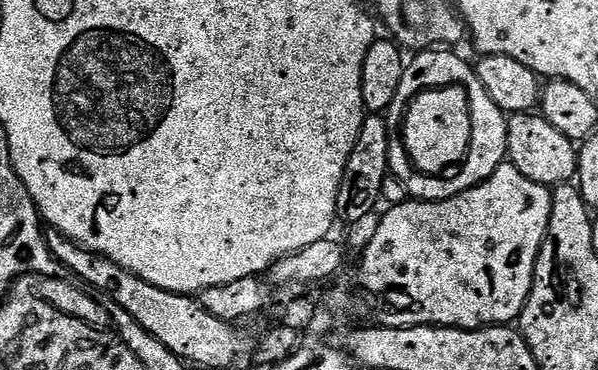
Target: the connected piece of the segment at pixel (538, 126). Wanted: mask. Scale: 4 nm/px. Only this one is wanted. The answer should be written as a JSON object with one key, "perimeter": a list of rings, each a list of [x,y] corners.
{"perimeter":[[[535,112],[514,113],[508,117],[508,155],[507,160],[526,179],[539,185],[555,187],[569,184],[577,176],[580,167],[580,155],[577,142],[572,141],[558,127]]]}

